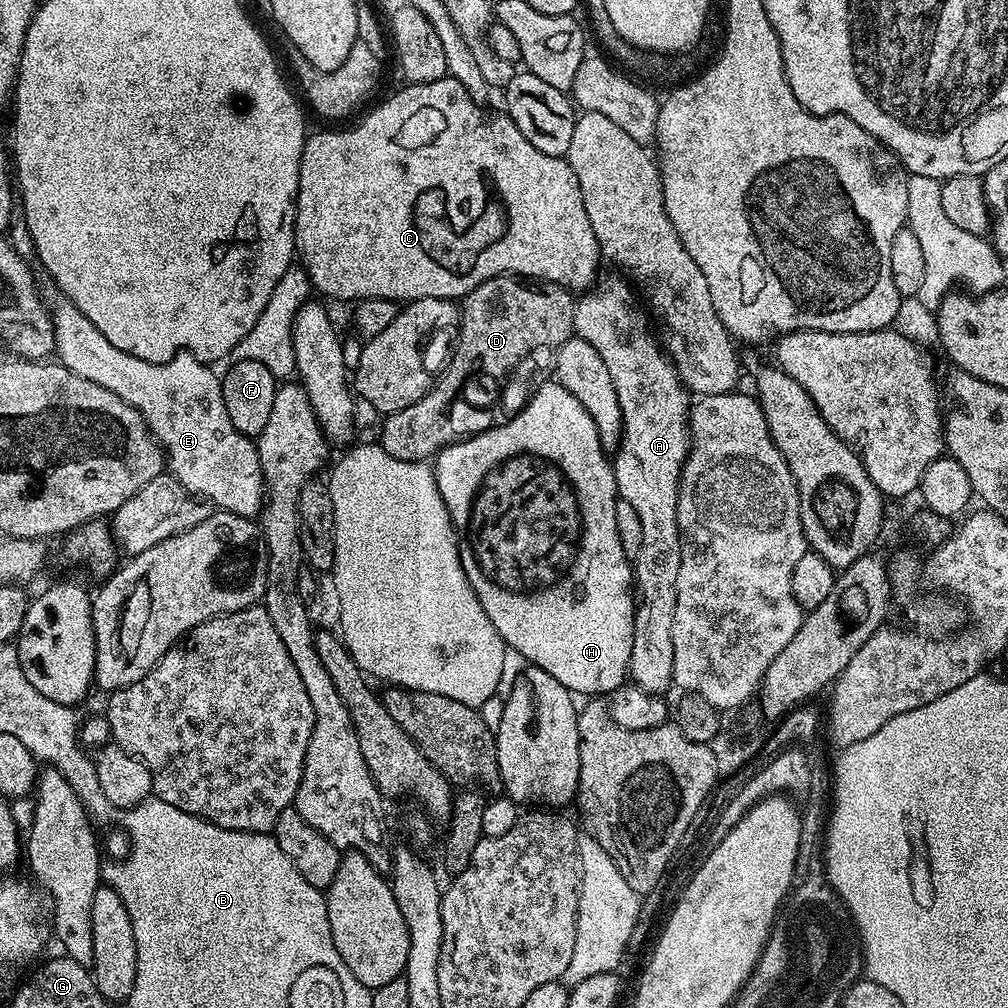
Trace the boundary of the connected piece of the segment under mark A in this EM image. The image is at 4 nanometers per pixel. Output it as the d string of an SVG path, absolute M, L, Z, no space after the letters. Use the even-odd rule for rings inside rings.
M597 279L594 287L575 301L572 331L598 350L610 370L623 424L623 436L614 452L616 491L619 499L638 510L642 521L642 550L634 558L638 603L628 663L630 680L642 690L664 694L673 687L674 606L678 598L678 566L682 562L678 494L690 443L690 393L664 351L633 285L627 279L619 279Z

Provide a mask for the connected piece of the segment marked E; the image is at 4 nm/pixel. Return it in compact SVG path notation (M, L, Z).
M55 286L45 287L42 292L44 307L52 318L54 338L56 339L55 355L78 378L86 378L90 382L98 382L98 386L106 386L122 402L134 406L148 423L153 438L160 445L167 471L187 492L211 502L217 509L233 512L249 518L259 517L264 506L264 479L262 466L258 458L253 437L243 436L234 430L234 422L230 422L230 414L226 414L226 406L222 402L221 377L211 372L205 361L194 358L191 354L181 354L170 358L170 362L146 362L142 358L134 358L134 354L126 354L118 350L118 346L110 346L106 334L70 302L64 293Z

